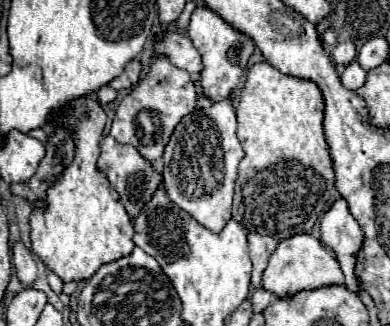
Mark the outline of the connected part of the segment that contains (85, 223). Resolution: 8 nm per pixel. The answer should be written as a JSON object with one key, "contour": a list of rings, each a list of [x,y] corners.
{"contour":[[[78,98],[64,112],[56,114],[54,124],[68,124],[74,128],[76,156],[74,162],[62,172],[56,186],[48,190],[46,208],[32,210],[30,238],[32,252],[52,270],[62,282],[82,282],[92,278],[100,266],[128,256],[134,250],[132,222],[116,190],[108,178],[96,168],[100,154],[100,138],[106,124],[106,114],[98,100]]]}

